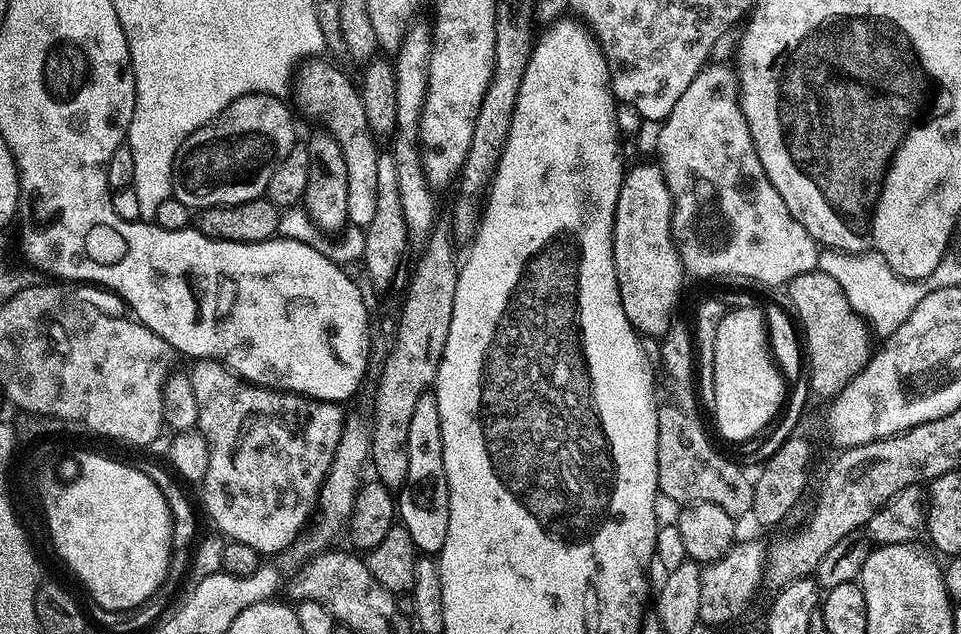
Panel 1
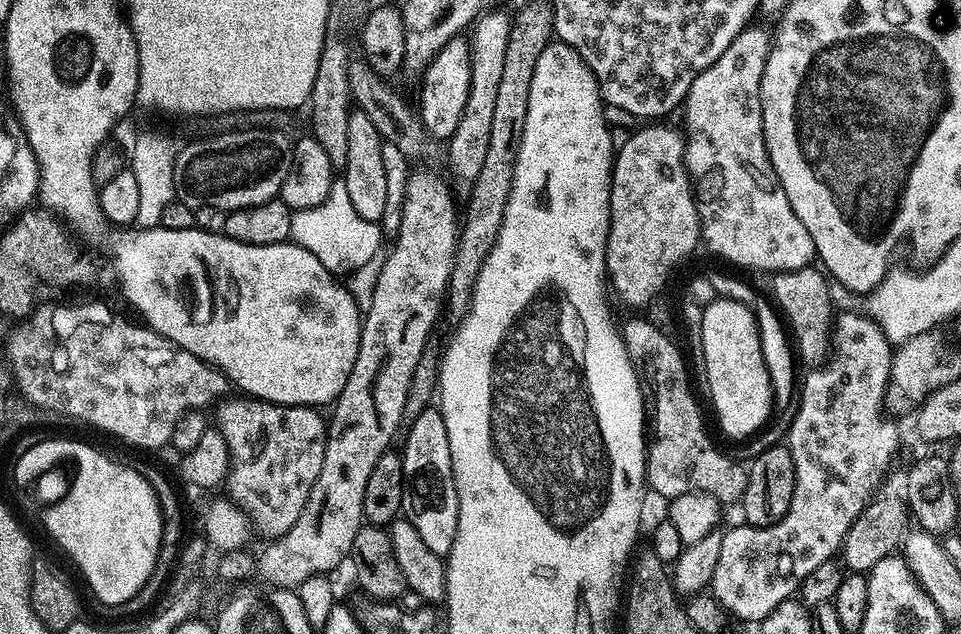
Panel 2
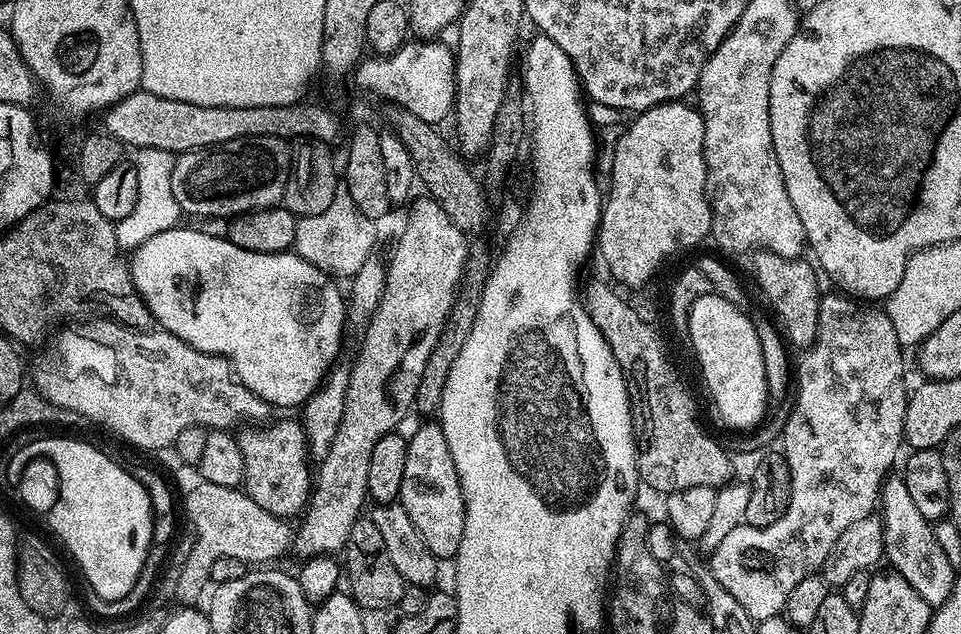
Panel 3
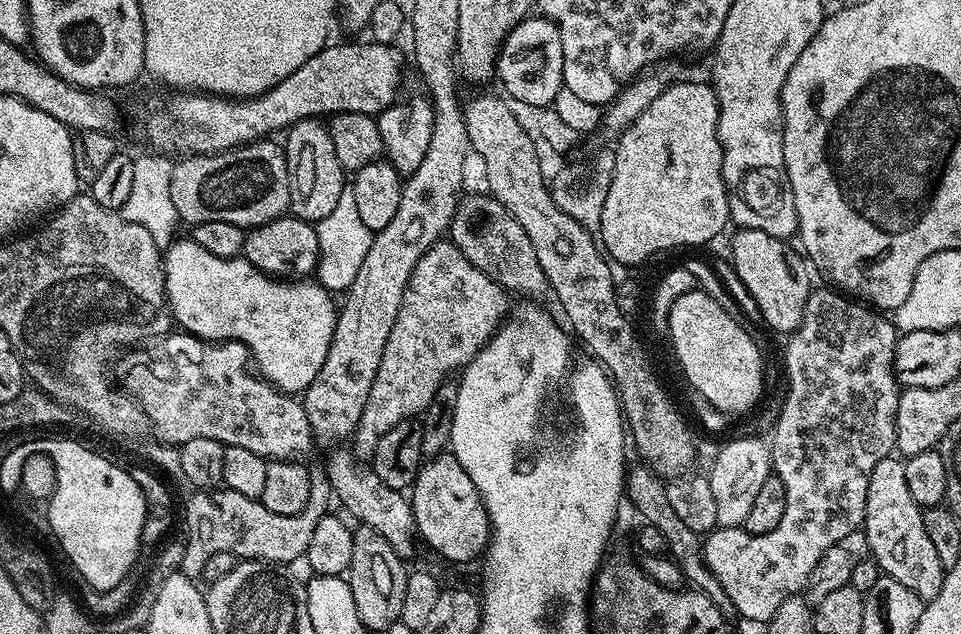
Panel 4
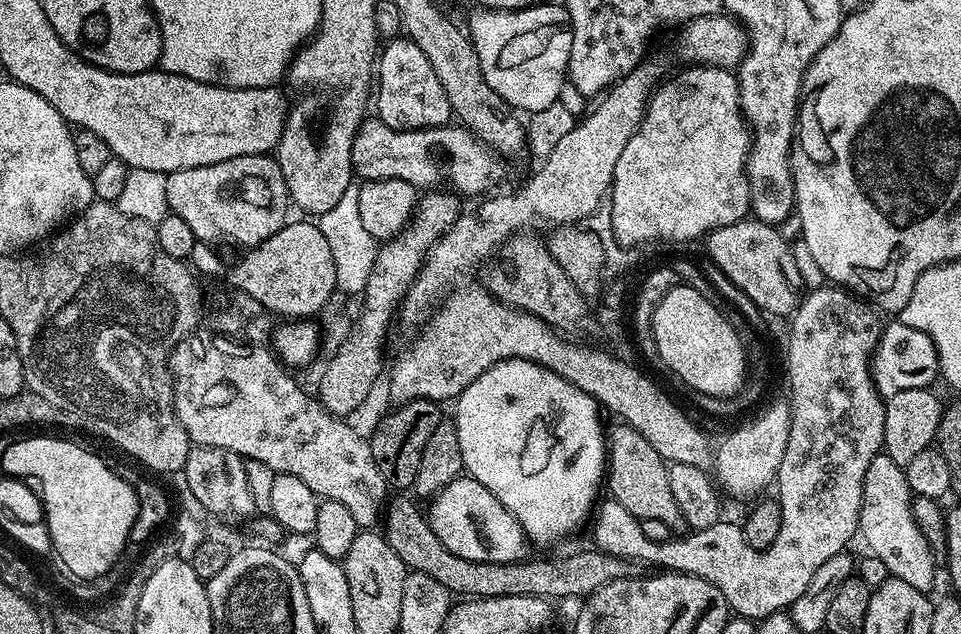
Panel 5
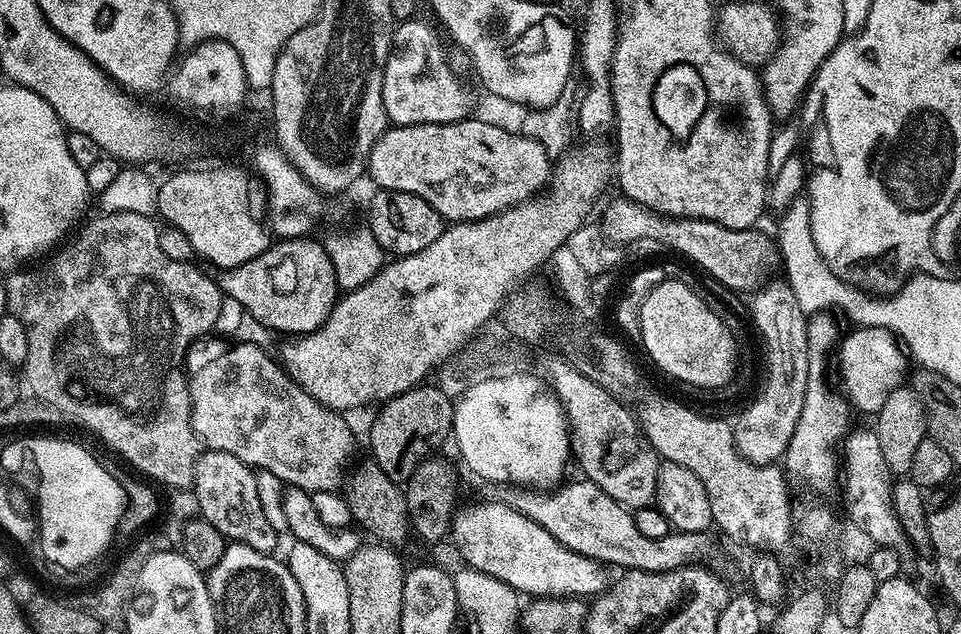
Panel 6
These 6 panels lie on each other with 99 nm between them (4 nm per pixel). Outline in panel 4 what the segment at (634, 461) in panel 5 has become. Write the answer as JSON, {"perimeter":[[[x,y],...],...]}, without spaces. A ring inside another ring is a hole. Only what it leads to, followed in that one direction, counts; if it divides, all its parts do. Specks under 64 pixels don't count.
{"perimeter":[[[647,466],[639,467],[629,467],[627,469],[627,499],[629,501],[632,499],[633,506],[644,515],[644,518],[642,518],[644,524],[652,524],[658,530],[662,530],[662,538],[666,538],[666,542],[668,543],[667,555],[675,560],[677,566],[681,568],[683,579],[695,591],[707,594],[717,607],[720,608],[722,613],[731,613],[733,607],[730,598],[726,594],[726,590],[722,590],[718,578],[714,578],[714,574],[704,557],[704,541],[701,533],[690,530],[690,526],[686,526],[686,522],[682,522],[682,518],[678,518],[678,513],[670,506],[670,498],[666,498],[665,481],[657,476],[651,468]]]}

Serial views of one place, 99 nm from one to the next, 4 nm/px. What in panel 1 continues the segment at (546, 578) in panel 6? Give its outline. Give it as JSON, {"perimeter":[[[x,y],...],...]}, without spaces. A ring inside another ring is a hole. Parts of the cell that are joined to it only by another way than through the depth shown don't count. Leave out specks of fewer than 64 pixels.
{"perimeter":[[[432,390],[420,395],[410,418],[408,465],[404,487],[398,492],[398,520],[421,553],[438,554],[442,546],[446,546],[446,529],[450,526],[450,494],[442,458],[442,422],[436,393]]]}

